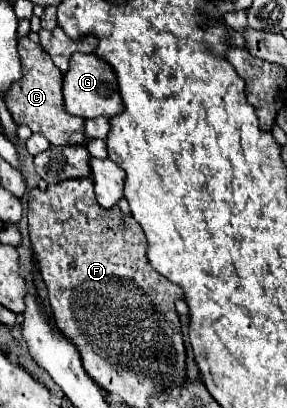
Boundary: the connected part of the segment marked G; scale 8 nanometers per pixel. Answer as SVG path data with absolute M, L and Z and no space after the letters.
M77 53L71 57L69 61L69 71L63 75L63 101L65 101L65 109L71 115L83 117L83 119L93 119L93 117L115 117L123 111L123 101L119 97L119 89L117 89L117 79L113 69L93 57L93 53L83 55Z

